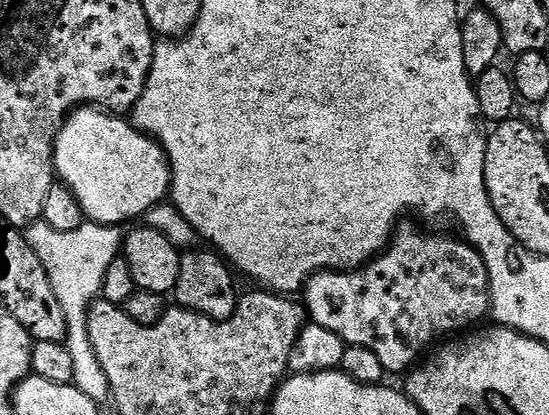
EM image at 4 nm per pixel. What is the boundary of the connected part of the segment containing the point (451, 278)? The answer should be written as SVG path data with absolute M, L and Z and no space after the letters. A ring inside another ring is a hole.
M403 228L393 235L388 247L363 268L355 268L352 272L319 272L308 280L302 292L302 303L311 323L334 330L334 334L349 346L374 350L388 374L407 373L435 340L467 333L471 324L478 323L492 310L492 286L486 262L482 262L471 244L455 235L431 236L416 228Z

